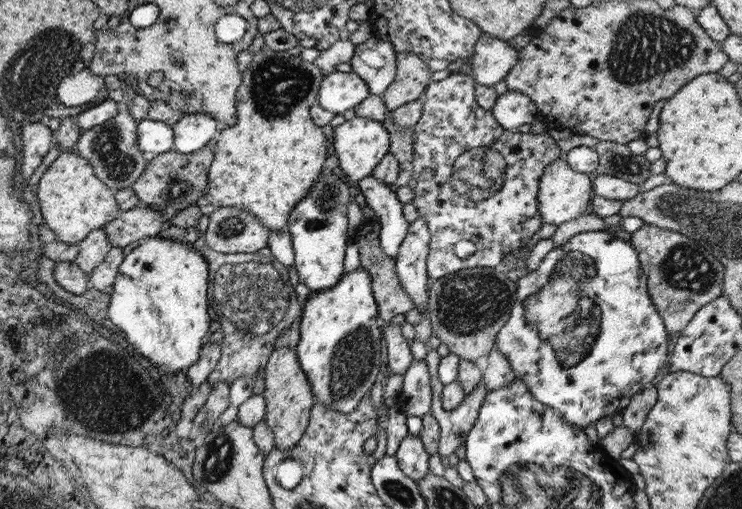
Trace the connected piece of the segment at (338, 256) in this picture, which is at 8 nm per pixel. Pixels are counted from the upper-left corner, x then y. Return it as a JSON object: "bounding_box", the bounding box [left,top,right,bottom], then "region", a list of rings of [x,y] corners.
{"bounding_box":[288,167,353,292],"region":[[[321,167],[319,179],[309,187],[307,196],[299,200],[297,206],[292,208],[288,214],[288,233],[291,235],[292,249],[294,250],[294,261],[292,268],[296,273],[297,280],[308,288],[309,292],[320,291],[331,288],[342,275],[343,253],[345,252],[345,236],[347,228],[347,204],[353,200],[353,186],[345,180],[341,170],[325,170]]]}

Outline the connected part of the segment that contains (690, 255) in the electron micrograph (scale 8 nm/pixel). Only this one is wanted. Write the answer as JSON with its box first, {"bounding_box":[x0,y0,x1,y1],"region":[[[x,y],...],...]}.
{"bounding_box":[628,223,724,334],"region":[[[643,223],[639,229],[631,233],[628,243],[635,249],[640,270],[646,276],[646,290],[649,298],[668,334],[685,328],[699,308],[722,294],[724,266],[697,241],[679,233]]]}

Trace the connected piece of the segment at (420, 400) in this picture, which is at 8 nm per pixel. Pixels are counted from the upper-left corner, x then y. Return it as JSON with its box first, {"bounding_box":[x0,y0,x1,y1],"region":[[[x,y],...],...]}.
{"bounding_box":[396,359,431,418],"region":[[[412,359],[403,373],[401,390],[396,405],[405,416],[421,418],[429,411],[431,378],[424,360]]]}

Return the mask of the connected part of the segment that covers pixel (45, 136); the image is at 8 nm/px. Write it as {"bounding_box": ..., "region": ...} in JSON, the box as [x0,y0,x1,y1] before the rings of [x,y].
{"bounding_box":[19,121,53,178],"region":[[[33,121],[32,124],[27,124],[21,129],[21,167],[19,172],[23,178],[29,178],[30,174],[39,166],[41,158],[50,149],[53,142],[52,131],[45,128],[39,121]]]}

